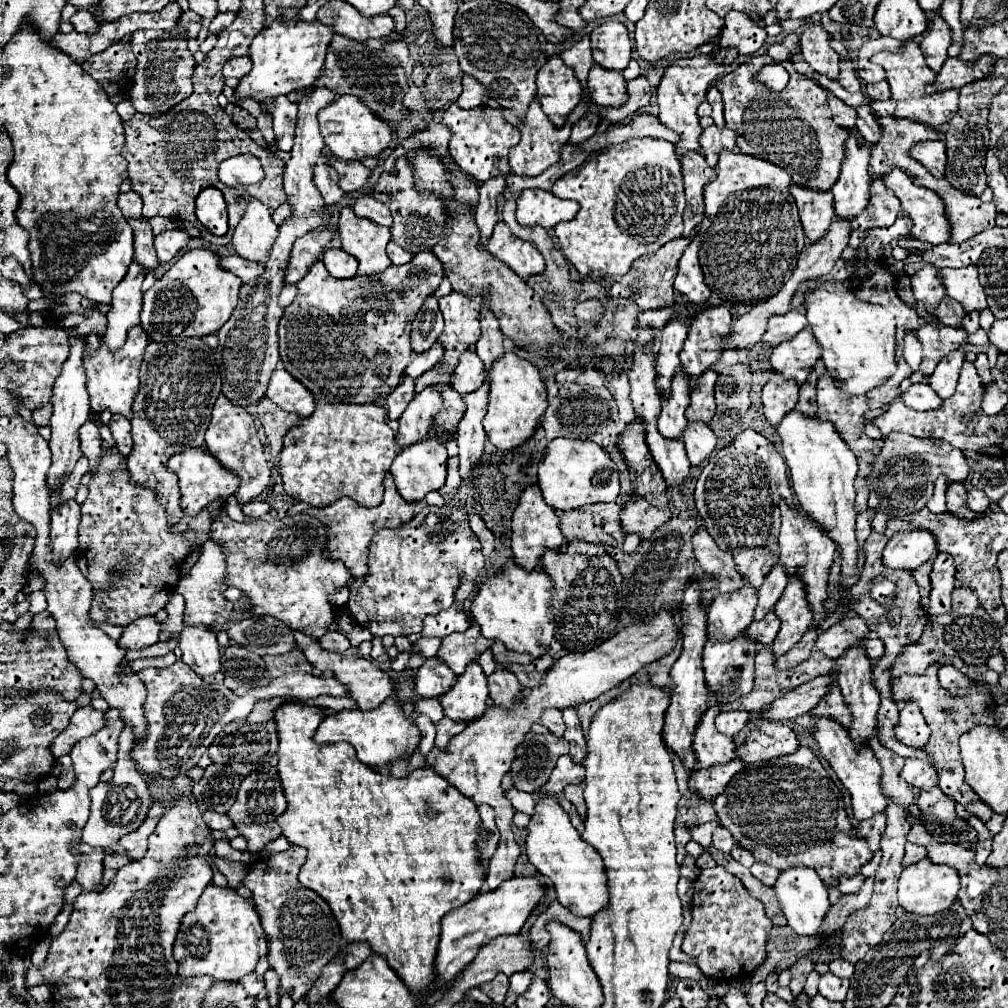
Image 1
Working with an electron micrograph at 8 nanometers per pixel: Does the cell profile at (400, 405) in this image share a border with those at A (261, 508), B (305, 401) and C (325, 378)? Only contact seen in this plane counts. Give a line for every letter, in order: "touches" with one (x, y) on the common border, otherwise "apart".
A: apart
B: apart
C: touches (396, 386)

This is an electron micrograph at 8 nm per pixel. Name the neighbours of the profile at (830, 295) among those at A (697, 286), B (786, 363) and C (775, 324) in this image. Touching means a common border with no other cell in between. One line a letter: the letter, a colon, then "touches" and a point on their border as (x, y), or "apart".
A: apart
B: touches (815, 341)
C: touches (805, 314)

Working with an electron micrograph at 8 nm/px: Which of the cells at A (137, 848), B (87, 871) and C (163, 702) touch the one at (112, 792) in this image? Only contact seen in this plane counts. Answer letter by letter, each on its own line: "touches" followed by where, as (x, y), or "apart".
A: touches (142, 822)
B: touches (95, 846)
C: touches (134, 761)

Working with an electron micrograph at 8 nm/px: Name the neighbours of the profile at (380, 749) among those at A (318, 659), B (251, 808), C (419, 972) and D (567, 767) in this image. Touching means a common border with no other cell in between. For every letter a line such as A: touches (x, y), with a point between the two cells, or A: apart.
A: touches (375, 706)
B: apart
C: touches (337, 742)
D: apart

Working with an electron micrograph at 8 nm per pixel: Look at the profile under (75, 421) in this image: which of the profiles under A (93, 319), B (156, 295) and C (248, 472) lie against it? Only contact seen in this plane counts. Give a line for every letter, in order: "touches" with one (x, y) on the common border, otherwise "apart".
A: touches (79, 337)
B: apart
C: apart

